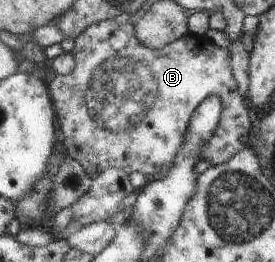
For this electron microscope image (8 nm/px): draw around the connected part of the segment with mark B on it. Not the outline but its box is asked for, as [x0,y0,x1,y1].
[49,18,252,180]

